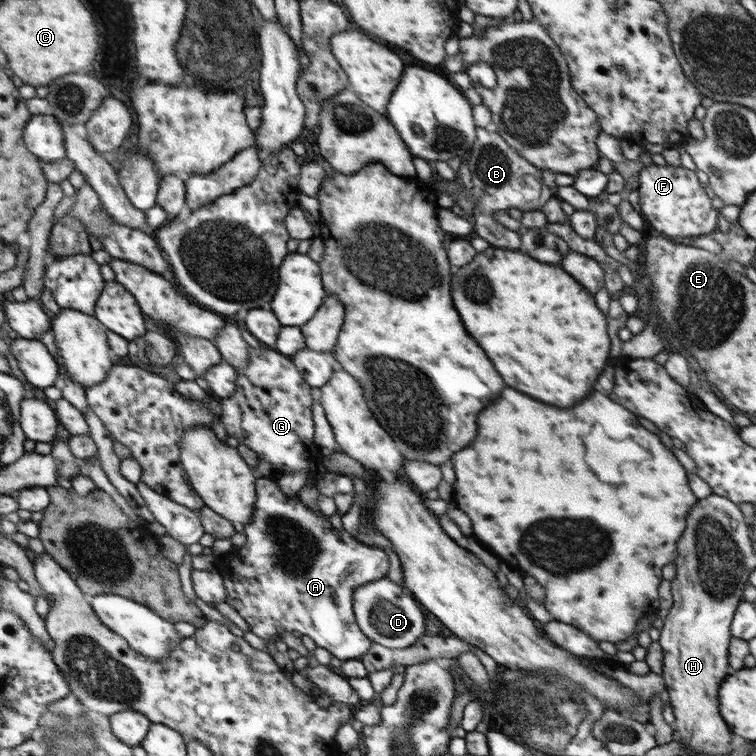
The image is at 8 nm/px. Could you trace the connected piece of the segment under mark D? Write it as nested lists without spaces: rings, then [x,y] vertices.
[[[385,577],[359,585],[355,592],[352,592],[352,600],[356,624],[373,643],[387,648],[405,648],[412,645],[417,637],[425,635],[423,609],[411,594],[405,594],[397,584]]]

